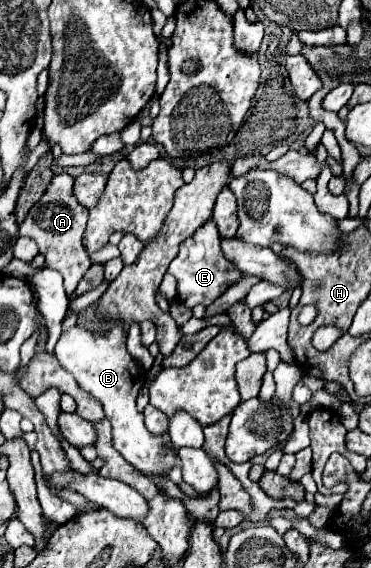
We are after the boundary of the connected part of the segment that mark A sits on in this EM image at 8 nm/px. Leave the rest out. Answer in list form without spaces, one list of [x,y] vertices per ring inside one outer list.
[[[66,173],[54,175],[46,193],[42,195],[42,199],[38,203],[34,203],[28,217],[18,227],[18,235],[30,237],[38,243],[40,253],[46,257],[46,267],[60,271],[60,275],[64,277],[64,291],[68,297],[74,295],[78,281],[82,279],[84,271],[92,265],[88,253],[82,247],[82,233],[86,227],[88,209],[78,205],[76,197],[72,193],[72,187],[74,187],[74,177],[70,177]]]

